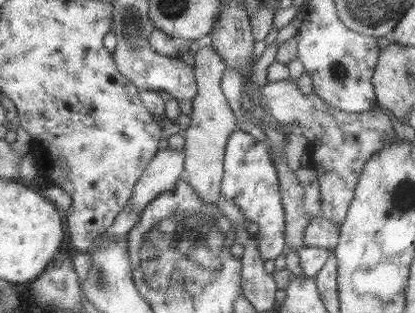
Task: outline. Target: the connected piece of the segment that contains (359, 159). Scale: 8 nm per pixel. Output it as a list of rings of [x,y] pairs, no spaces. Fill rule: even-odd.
[[[292,78],[269,82],[263,87],[263,105],[272,118],[282,125],[297,127],[310,146],[312,162],[321,181],[322,216],[333,220],[339,226],[344,222],[349,204],[355,195],[357,180],[365,163],[397,137],[392,130],[388,116],[374,106],[368,111],[346,112],[328,104],[318,93],[304,94]]]

